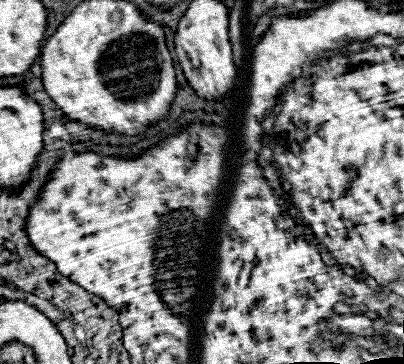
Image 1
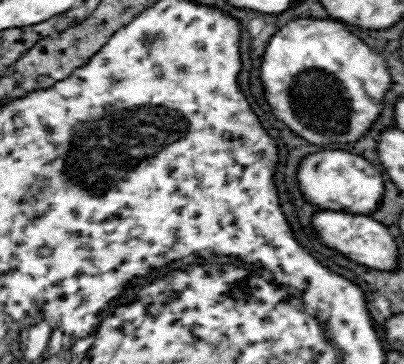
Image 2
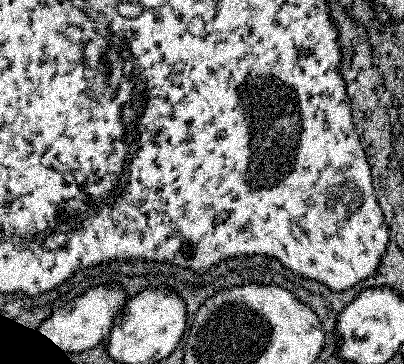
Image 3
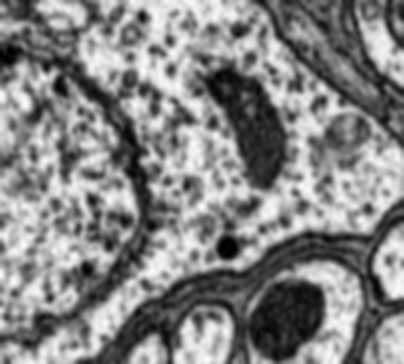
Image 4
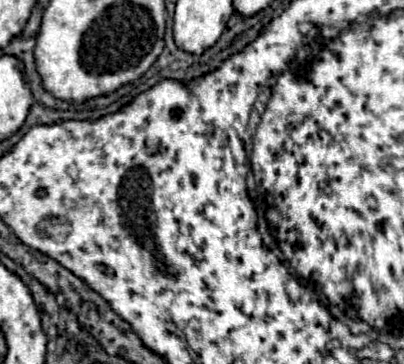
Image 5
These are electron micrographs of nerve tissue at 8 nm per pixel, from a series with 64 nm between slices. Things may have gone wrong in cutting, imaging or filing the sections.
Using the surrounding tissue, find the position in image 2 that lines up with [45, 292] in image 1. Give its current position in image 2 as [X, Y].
[97, 10]

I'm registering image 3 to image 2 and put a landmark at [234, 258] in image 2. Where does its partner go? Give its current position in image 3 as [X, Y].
[111, 185]

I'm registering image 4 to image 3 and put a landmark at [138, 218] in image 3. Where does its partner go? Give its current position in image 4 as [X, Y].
[166, 235]

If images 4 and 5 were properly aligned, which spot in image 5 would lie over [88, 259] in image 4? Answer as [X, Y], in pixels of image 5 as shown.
[308, 101]

